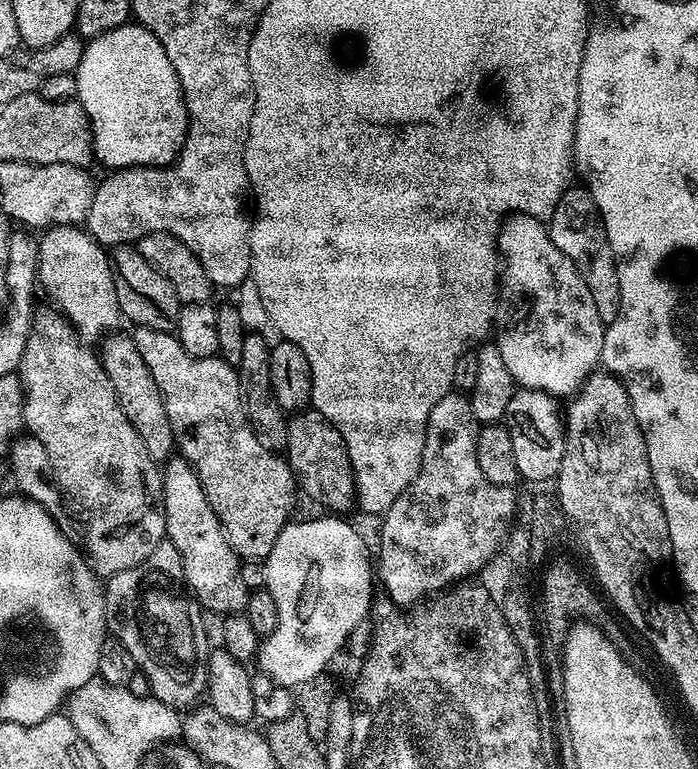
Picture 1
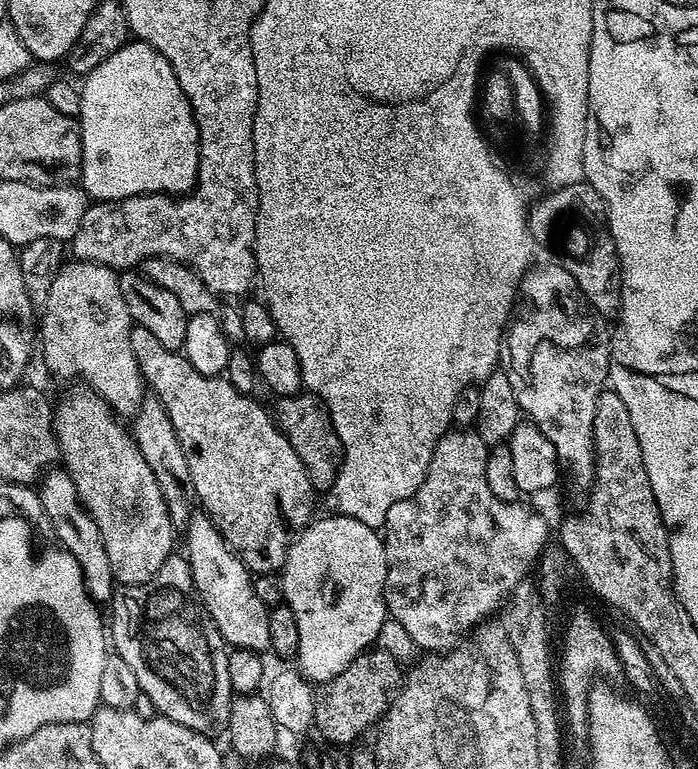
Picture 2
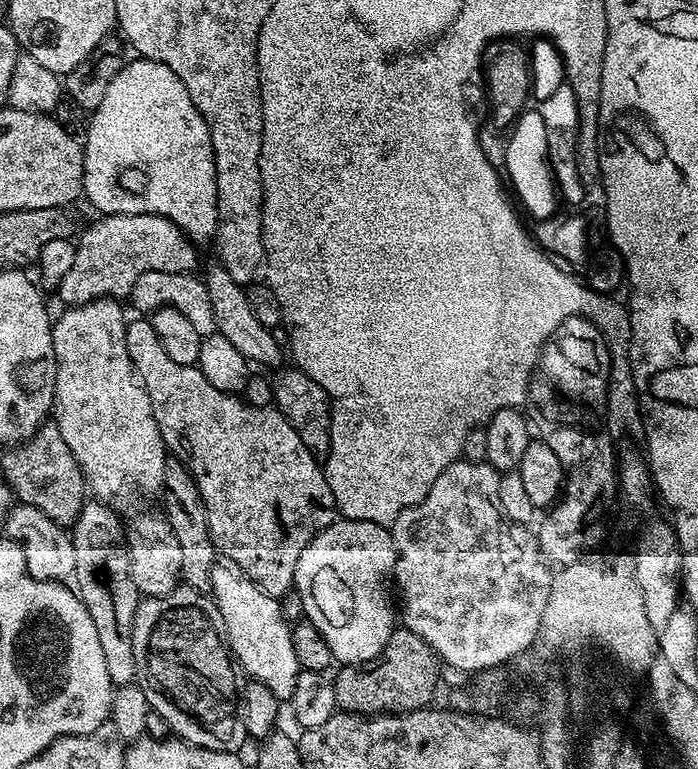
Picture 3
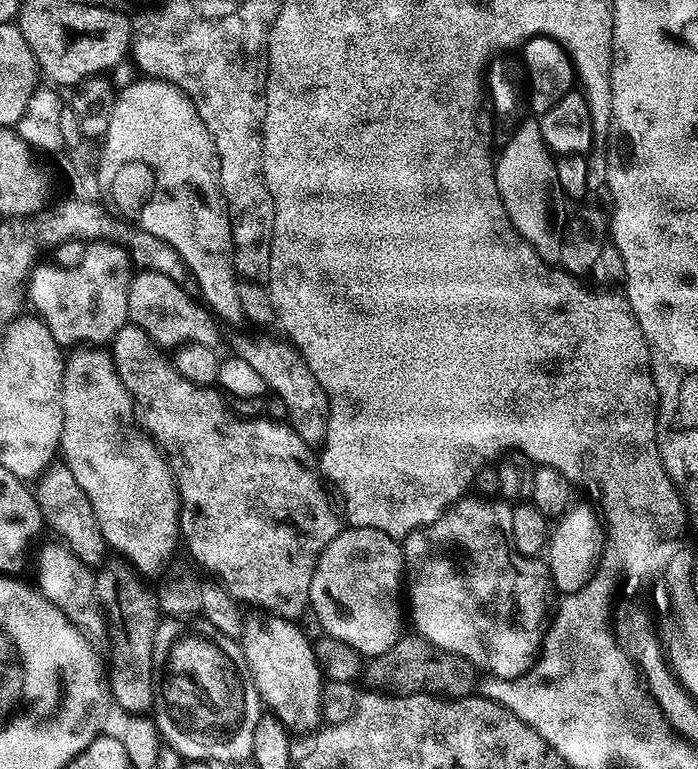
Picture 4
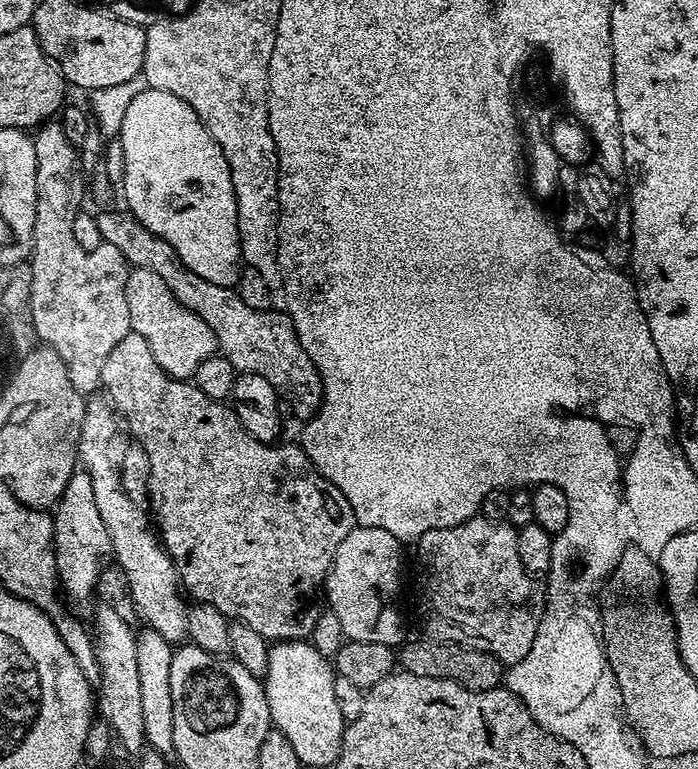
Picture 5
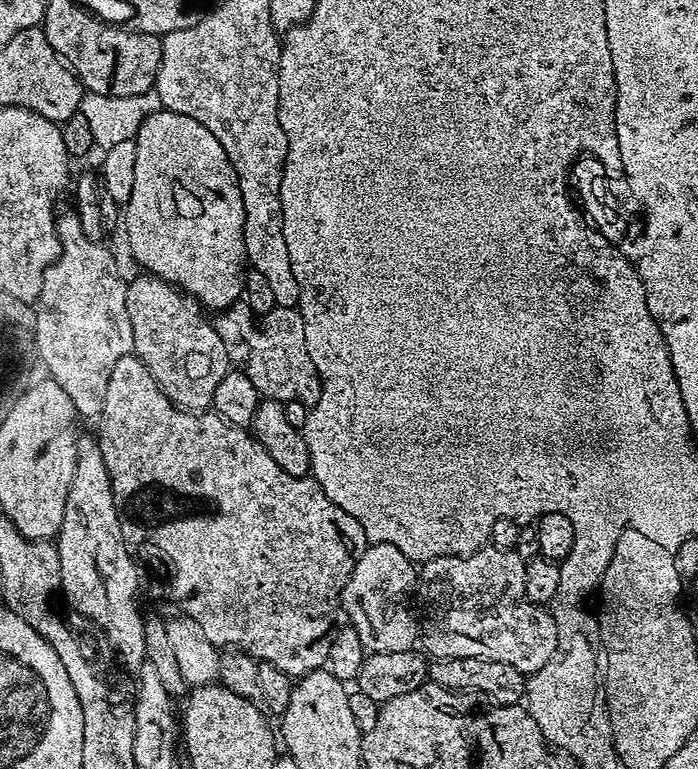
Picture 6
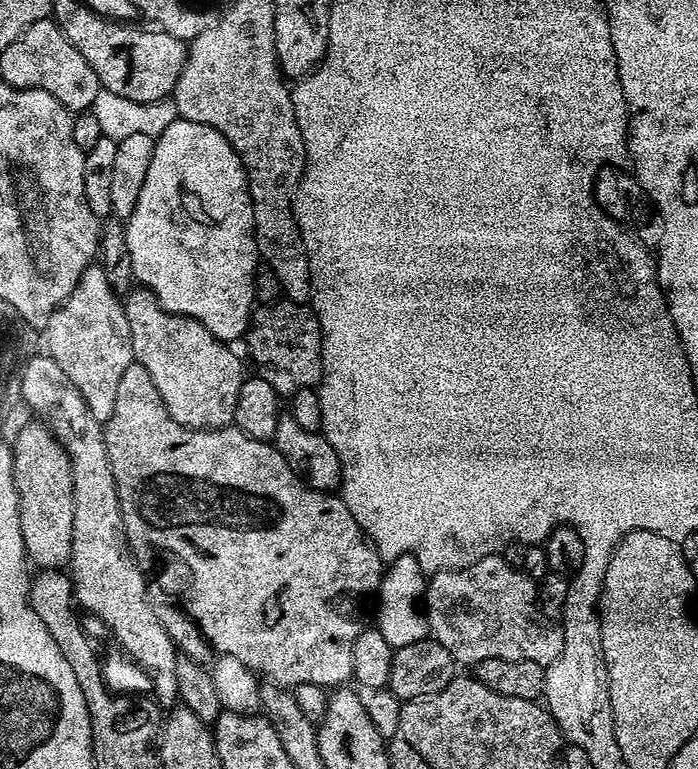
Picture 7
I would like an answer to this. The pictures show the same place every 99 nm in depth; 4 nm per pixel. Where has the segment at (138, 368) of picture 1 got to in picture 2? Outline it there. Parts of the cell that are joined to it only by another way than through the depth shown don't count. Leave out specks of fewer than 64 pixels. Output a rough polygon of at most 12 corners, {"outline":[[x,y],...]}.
{"outline":[[155,396],[130,435],[162,490],[173,529],[194,515],[184,451]]}

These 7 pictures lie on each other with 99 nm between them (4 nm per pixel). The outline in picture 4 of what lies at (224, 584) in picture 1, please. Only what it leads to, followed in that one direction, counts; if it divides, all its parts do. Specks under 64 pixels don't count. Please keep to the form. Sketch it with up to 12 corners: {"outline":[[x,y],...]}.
{"outline":[[243,617],[263,707],[293,733],[321,727],[322,673],[299,623]]}

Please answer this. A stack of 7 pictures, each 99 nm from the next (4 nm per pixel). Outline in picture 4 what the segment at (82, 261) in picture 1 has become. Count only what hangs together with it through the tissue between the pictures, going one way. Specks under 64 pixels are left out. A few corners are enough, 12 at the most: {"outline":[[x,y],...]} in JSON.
{"outline":[[111,351],[64,362],[59,455],[111,551],[156,571],[172,465]]}

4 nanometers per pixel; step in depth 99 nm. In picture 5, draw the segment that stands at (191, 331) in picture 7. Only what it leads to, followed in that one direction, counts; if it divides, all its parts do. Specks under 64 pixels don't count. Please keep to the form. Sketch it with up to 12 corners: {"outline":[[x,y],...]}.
{"outline":[[133,267],[124,301],[154,362],[185,382],[217,355],[214,330],[154,270]]}

